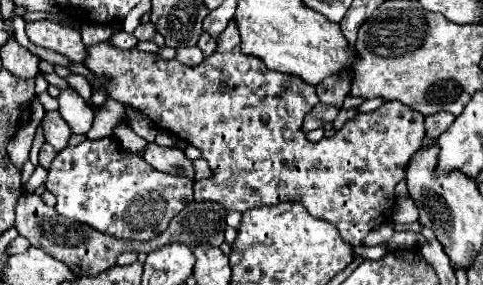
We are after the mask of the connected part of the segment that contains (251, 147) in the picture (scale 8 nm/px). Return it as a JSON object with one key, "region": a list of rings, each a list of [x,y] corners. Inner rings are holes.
{"region":[[[231,20],[229,26],[225,28],[225,32],[217,38],[217,52],[209,58],[205,58],[199,66],[191,68],[191,66],[185,66],[181,64],[179,60],[163,60],[155,54],[149,54],[149,56],[143,56],[135,60],[135,52],[142,52],[136,49],[133,50],[119,50],[115,48],[111,42],[99,42],[99,44],[93,44],[87,48],[87,58],[83,62],[87,66],[87,70],[91,70],[91,74],[95,76],[89,84],[93,90],[103,90],[107,94],[107,98],[112,98],[117,102],[121,102],[123,106],[127,108],[133,108],[137,112],[141,112],[143,116],[147,116],[157,128],[193,144],[195,148],[201,150],[201,158],[205,158],[213,170],[213,176],[209,180],[197,180],[195,182],[195,200],[211,200],[211,202],[219,202],[223,204],[229,212],[231,210],[237,210],[237,212],[247,212],[251,208],[257,208],[257,206],[275,206],[279,202],[299,202],[307,208],[307,212],[315,218],[321,218],[321,220],[327,220],[331,224],[337,226],[341,238],[347,242],[347,244],[353,244],[353,246],[361,246],[361,240],[377,226],[381,226],[383,222],[387,222],[393,214],[393,200],[395,200],[395,194],[393,194],[393,188],[395,184],[405,178],[405,168],[407,168],[407,162],[409,158],[413,156],[413,152],[417,152],[421,148],[421,140],[425,136],[425,118],[423,116],[417,116],[417,112],[409,112],[409,108],[405,108],[405,104],[393,100],[389,104],[383,104],[379,106],[377,110],[370,113],[360,113],[352,120],[348,121],[343,128],[336,132],[333,137],[324,137],[319,144],[311,144],[303,130],[301,130],[301,124],[303,124],[303,116],[319,103],[317,94],[315,94],[315,86],[309,86],[305,84],[297,76],[291,76],[283,74],[281,72],[273,72],[273,70],[265,70],[265,66],[261,64],[261,60],[257,60],[255,56],[245,56],[239,48],[241,44],[241,36],[237,32],[237,26],[235,22]]]}

